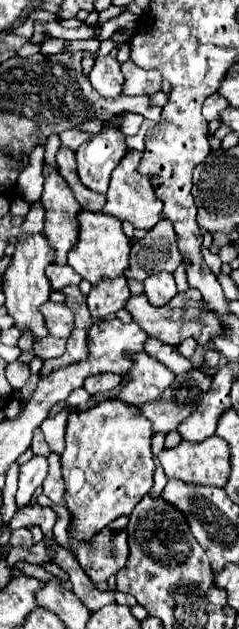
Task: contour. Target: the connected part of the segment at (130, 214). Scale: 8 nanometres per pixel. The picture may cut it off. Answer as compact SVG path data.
M130 150L124 160L114 168L112 172L112 178L110 178L110 188L106 192L106 206L104 206L104 212L110 212L114 214L118 220L126 220L130 222L134 228L142 228L142 230L152 230L156 226L156 222L160 220L160 212L162 212L162 204L160 200L156 198L154 194L154 186L152 182L148 180L148 176L142 176L136 168L140 164L140 156L142 152L136 152L136 150Z

